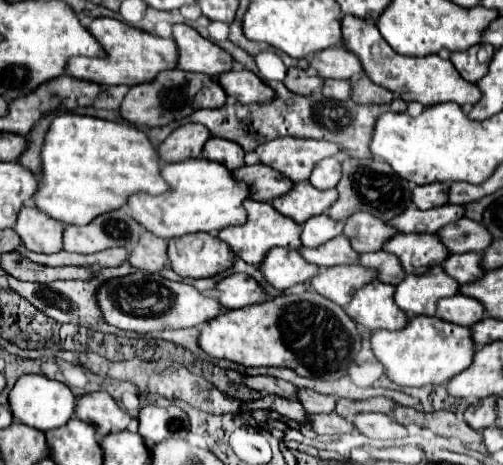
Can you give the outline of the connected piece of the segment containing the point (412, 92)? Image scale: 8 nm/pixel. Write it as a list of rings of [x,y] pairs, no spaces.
[[[343,16],[341,30],[343,30],[343,48],[353,52],[359,58],[367,78],[373,80],[375,84],[395,92],[405,102],[415,100],[415,102],[421,102],[423,106],[433,106],[439,102],[455,102],[455,104],[467,108],[467,106],[473,106],[481,98],[479,88],[475,84],[463,80],[459,76],[459,72],[455,70],[455,66],[437,54],[429,54],[423,58],[401,56],[383,40],[383,36],[375,24],[369,24],[355,16]]]

